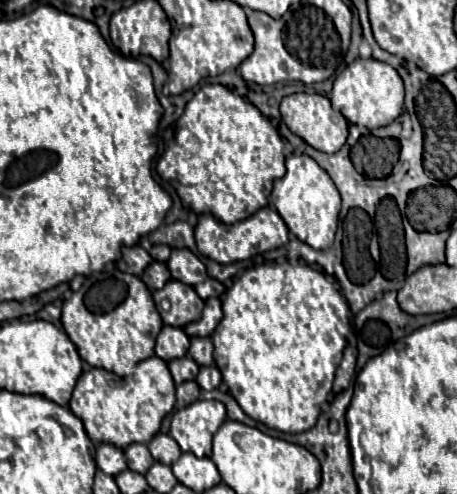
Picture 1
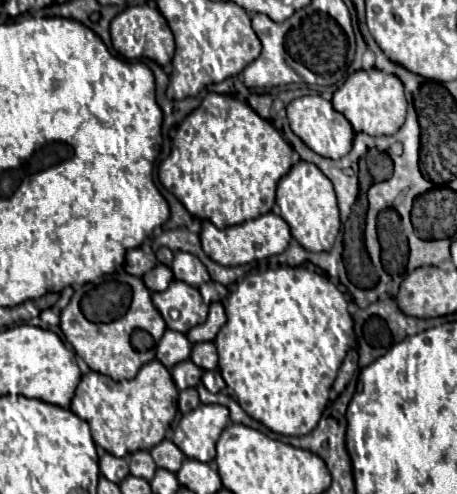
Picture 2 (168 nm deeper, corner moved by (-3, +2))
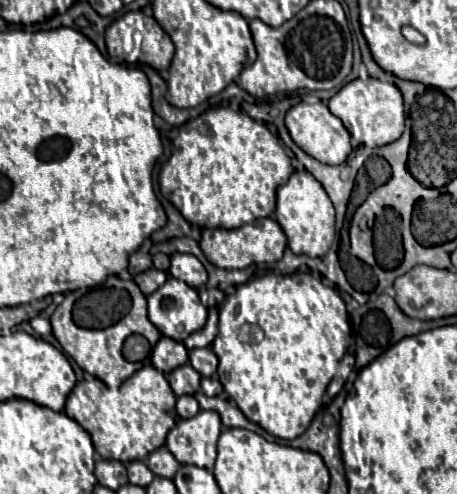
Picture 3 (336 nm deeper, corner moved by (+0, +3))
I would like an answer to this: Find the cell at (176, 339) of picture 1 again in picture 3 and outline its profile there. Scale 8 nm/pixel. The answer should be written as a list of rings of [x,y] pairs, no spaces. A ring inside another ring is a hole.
[[[161,337],[159,343],[155,345],[153,353],[151,353],[151,361],[159,371],[171,373],[173,369],[189,363],[189,357],[187,357],[187,349],[181,341]]]

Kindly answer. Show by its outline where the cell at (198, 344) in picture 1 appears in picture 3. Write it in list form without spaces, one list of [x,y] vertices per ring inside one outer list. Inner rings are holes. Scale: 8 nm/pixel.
[[[203,347],[203,349],[191,349],[189,351],[189,363],[203,375],[203,377],[211,377],[217,369],[217,355],[211,351],[211,347]]]

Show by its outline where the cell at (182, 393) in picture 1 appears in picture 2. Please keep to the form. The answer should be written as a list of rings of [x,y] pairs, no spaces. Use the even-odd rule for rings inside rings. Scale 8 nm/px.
[[[186,388],[180,392],[180,412],[186,414],[188,410],[194,410],[200,404],[198,392],[194,388]]]

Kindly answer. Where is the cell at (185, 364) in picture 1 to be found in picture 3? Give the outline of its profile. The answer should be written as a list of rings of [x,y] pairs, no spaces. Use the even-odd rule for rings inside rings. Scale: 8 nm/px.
[[[187,363],[187,365],[177,367],[173,373],[169,373],[167,381],[169,381],[171,389],[175,391],[175,395],[187,395],[187,393],[193,395],[199,391],[201,375]]]

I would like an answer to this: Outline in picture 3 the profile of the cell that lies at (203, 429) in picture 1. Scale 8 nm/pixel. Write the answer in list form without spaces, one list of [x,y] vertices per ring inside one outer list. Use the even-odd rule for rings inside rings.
[[[199,411],[195,417],[181,419],[167,435],[165,447],[181,465],[213,469],[217,457],[217,439],[221,417],[217,411]]]

